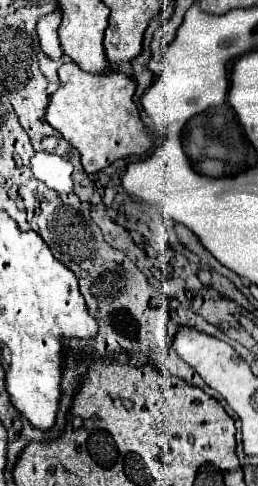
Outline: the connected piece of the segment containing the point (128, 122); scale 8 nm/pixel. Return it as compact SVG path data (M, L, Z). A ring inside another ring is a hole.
M65 62L59 68L59 80L61 80L61 84L49 100L45 120L79 152L83 170L87 174L99 172L105 166L109 166L111 162L115 162L119 158L125 158L129 154L143 154L143 152L149 150L149 146L153 142L153 136L149 134L147 126L139 118L139 110L133 102L135 82L129 76L125 76L123 72L107 72L107 74L97 76L97 74L83 72L75 62Z

